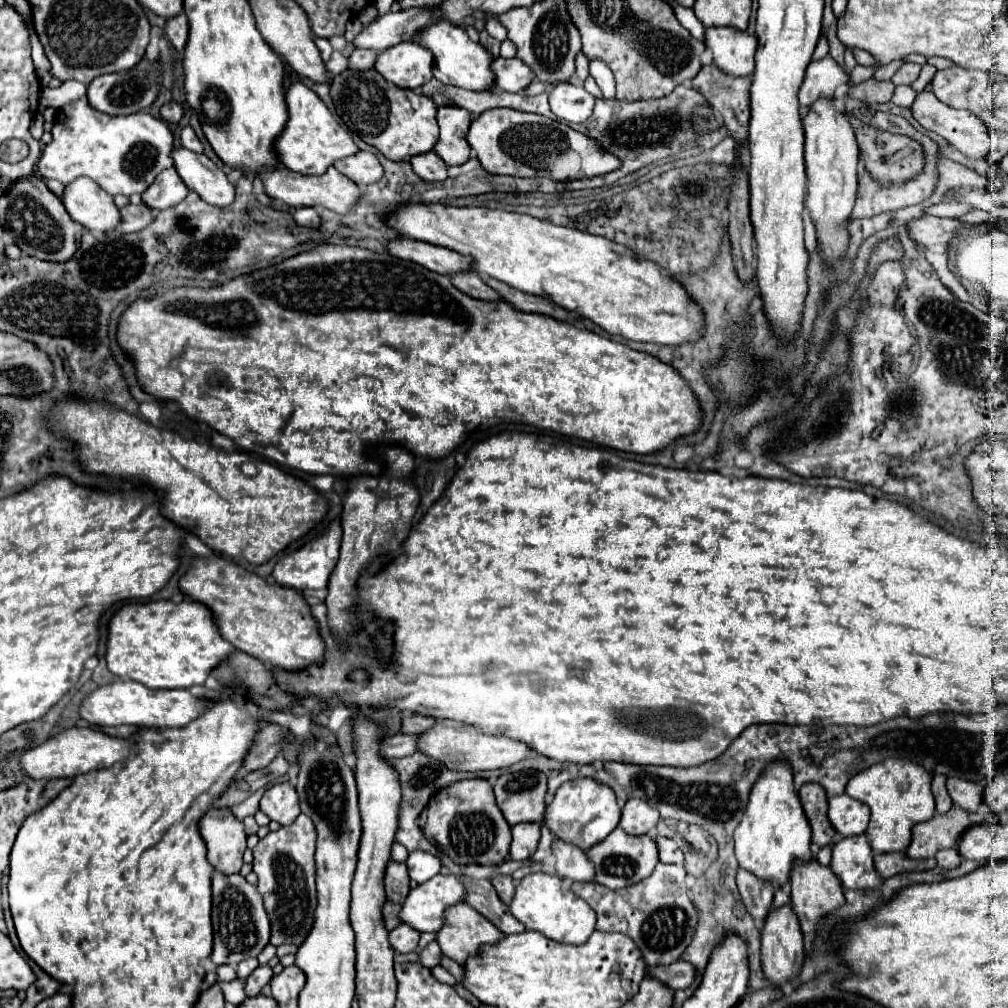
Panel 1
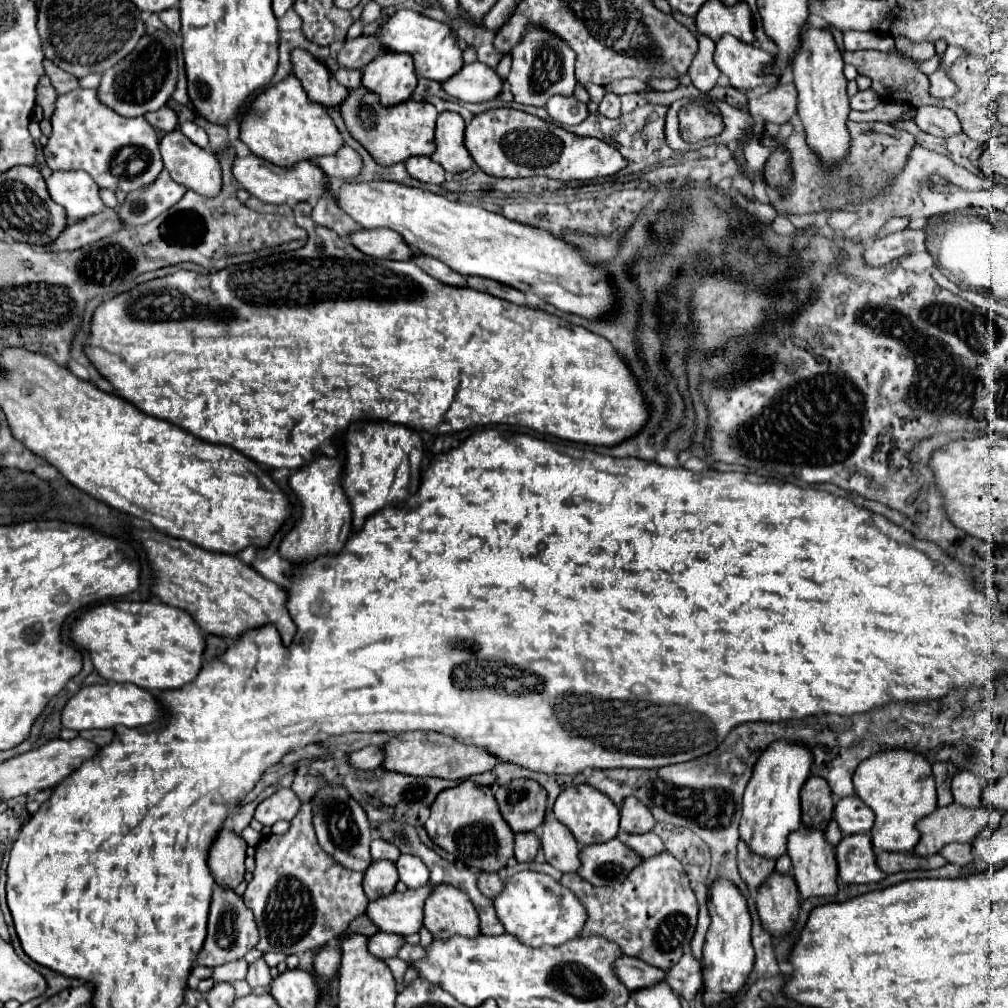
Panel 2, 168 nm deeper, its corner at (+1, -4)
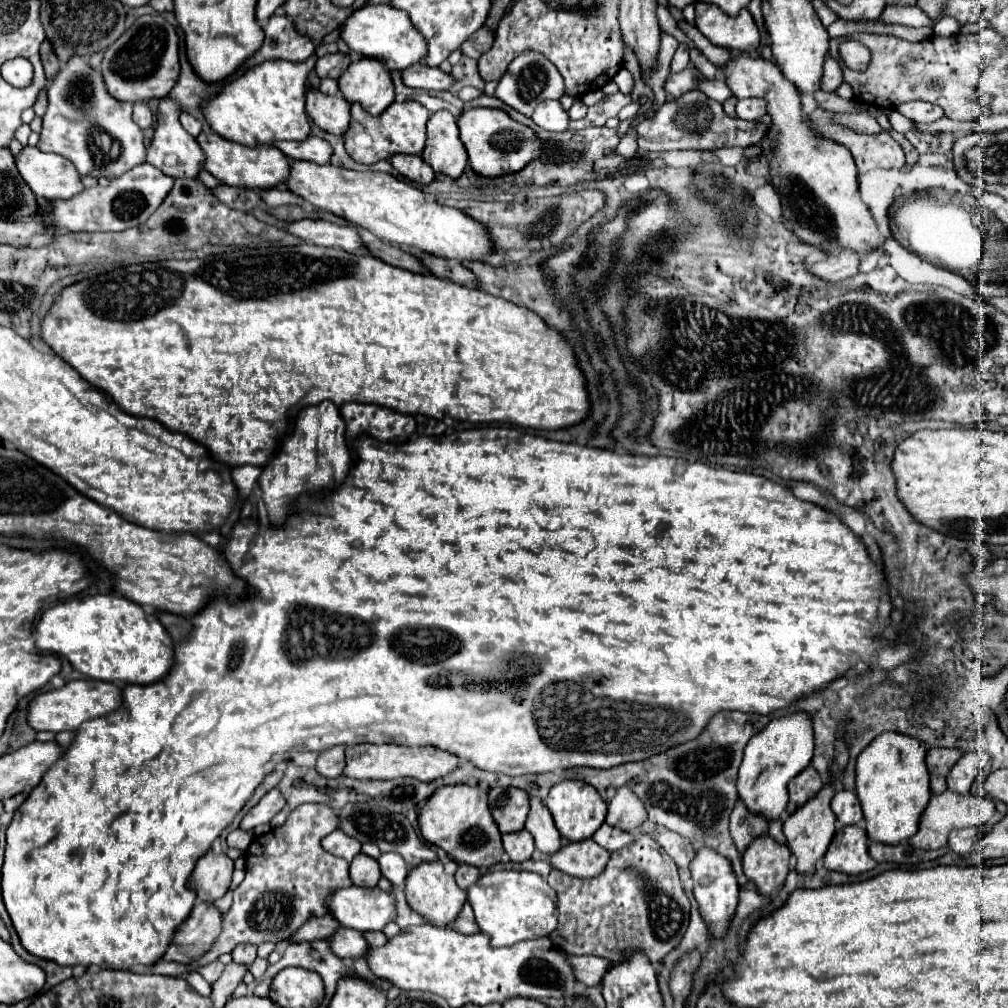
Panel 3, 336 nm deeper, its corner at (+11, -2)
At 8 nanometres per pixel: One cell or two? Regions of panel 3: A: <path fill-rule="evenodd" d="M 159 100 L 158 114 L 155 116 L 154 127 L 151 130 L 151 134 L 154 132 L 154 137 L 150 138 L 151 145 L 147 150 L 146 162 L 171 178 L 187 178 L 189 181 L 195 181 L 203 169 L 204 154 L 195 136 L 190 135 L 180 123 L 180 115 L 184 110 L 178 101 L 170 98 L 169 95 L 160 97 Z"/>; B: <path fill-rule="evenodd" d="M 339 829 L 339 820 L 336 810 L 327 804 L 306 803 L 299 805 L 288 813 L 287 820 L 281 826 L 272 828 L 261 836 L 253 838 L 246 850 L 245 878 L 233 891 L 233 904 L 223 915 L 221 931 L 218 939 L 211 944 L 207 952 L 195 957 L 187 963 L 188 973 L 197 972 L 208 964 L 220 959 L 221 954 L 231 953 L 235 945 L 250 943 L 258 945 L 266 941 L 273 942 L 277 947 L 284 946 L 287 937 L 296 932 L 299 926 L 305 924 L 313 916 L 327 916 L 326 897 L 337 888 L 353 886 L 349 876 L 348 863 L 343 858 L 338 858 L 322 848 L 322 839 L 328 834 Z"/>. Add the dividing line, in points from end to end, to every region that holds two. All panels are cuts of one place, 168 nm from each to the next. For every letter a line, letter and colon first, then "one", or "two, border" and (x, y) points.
A: one
B: one

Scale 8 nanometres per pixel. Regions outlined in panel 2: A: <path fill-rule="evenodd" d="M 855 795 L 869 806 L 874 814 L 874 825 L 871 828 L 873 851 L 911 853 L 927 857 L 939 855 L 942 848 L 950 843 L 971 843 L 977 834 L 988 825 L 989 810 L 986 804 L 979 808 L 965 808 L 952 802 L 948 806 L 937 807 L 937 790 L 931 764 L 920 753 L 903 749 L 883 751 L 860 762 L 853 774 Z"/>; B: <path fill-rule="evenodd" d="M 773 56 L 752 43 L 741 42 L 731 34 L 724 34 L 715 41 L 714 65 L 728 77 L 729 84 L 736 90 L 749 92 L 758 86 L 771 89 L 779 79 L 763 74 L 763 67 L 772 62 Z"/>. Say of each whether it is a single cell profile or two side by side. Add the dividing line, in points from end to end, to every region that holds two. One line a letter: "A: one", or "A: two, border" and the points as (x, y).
A: two, border (937, 807), (915, 825), (919, 838), (912, 851)
B: one

